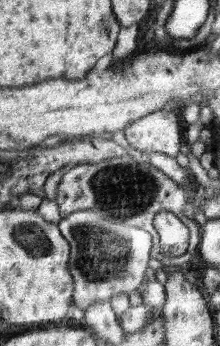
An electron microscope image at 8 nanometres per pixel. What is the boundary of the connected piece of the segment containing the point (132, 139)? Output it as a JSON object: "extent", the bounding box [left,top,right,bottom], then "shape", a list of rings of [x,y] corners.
{"extent":[125,109,185,156],"shape":[[[179,109],[165,112],[158,110],[153,114],[140,118],[137,122],[132,122],[131,126],[125,128],[125,137],[131,147],[147,153],[160,152],[169,156],[179,156],[179,152],[185,148],[185,140],[183,140],[183,126],[181,126],[180,116],[177,116]]]}

